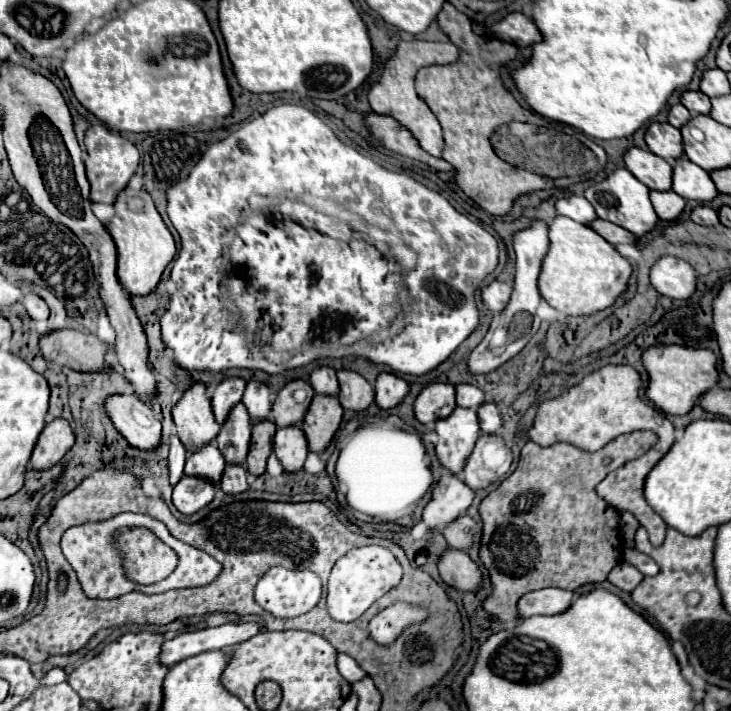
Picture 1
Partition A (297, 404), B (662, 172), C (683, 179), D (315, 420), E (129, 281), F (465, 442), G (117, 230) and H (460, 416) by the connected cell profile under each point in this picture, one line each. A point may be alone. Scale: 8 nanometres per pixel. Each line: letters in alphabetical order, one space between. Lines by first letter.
A
B
C
D
E G
F H

